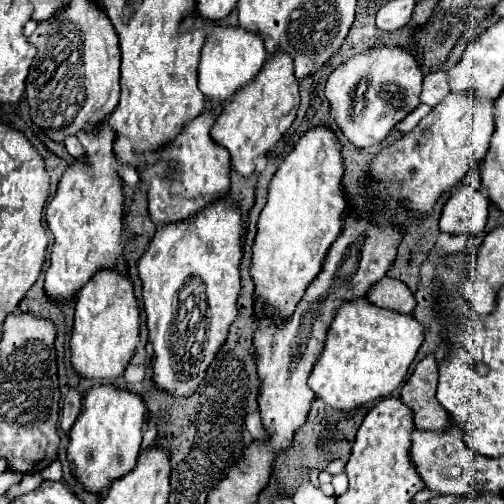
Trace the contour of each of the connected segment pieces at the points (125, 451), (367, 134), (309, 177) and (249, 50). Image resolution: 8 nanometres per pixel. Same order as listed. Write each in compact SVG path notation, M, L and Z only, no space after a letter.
M114 384L92 386L86 392L82 400L82 412L76 418L74 428L68 432L68 462L72 466L72 474L86 490L102 494L112 480L134 468L142 444L144 420L146 404L136 392L120 390Z
M376 46L342 62L328 76L324 94L346 138L358 148L370 148L380 144L390 130L420 104L420 90L422 72L412 50L402 46Z
M314 126L304 132L294 146L294 150L282 160L274 178L268 186L268 202L258 218L258 234L254 240L252 256L252 280L254 280L254 298L264 302L264 308L270 310L274 318L286 318L294 312L298 300L308 288L310 280L320 272L322 260L342 230L342 212L346 206L342 192L344 178L344 160L342 144L338 136L328 126Z
M216 24L206 38L206 44L204 44L202 56L200 56L200 64L198 64L200 92L208 100L222 104L222 102L230 100L230 96L236 92L236 88L240 88L242 84L248 84L258 74L264 60L266 60L266 50L264 50L264 42L258 34L246 32L240 26Z

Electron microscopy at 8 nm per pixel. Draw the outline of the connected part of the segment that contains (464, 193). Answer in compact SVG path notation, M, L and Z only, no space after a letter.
M462 186L448 198L440 216L440 230L446 234L478 234L488 220L490 200L474 186Z

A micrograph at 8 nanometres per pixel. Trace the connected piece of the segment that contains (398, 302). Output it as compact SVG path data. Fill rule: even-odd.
M382 278L378 284L374 284L366 298L380 308L396 310L402 314L412 314L414 306L416 306L416 300L414 300L412 292L408 290L408 286L400 280L392 280L392 278Z

